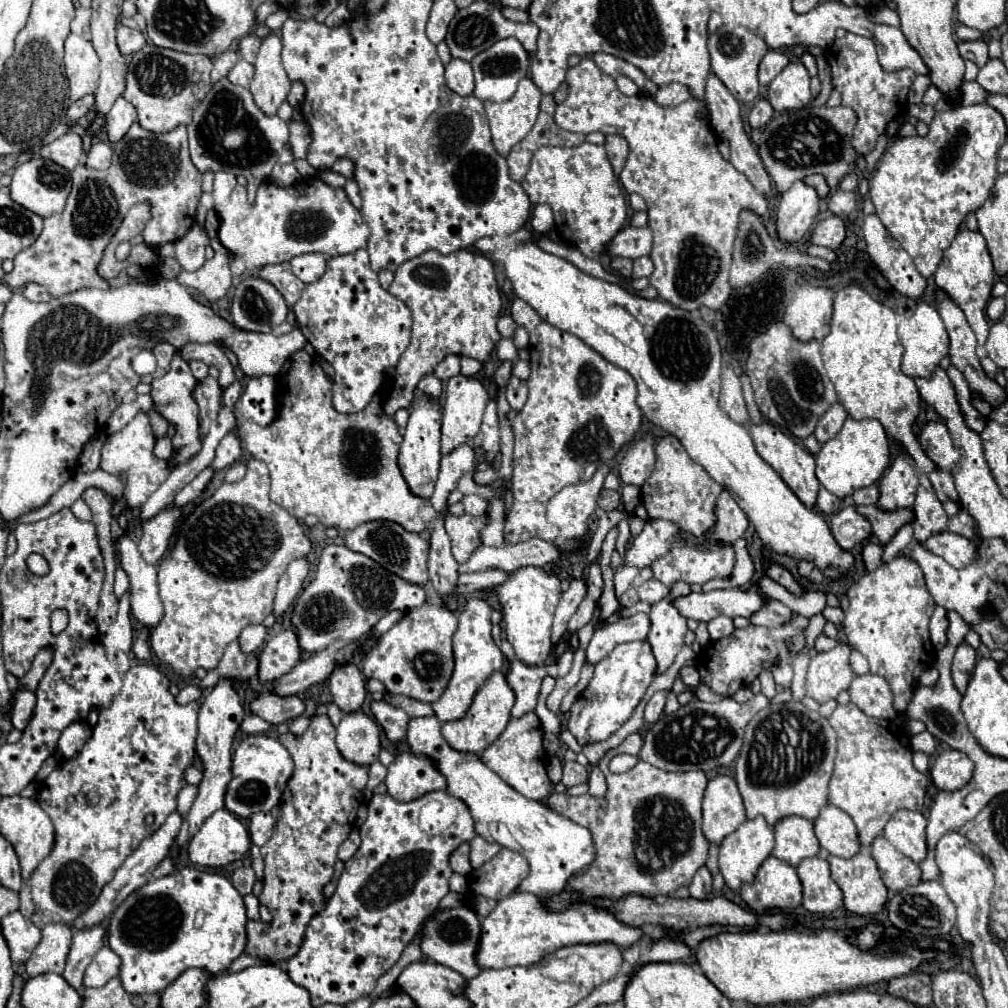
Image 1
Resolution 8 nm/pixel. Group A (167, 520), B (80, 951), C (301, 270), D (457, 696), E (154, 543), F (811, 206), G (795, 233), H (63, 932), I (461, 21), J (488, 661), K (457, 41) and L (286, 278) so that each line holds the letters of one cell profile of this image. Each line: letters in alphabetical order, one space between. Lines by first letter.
A E
B
C
D J
F G
H
I K
L

